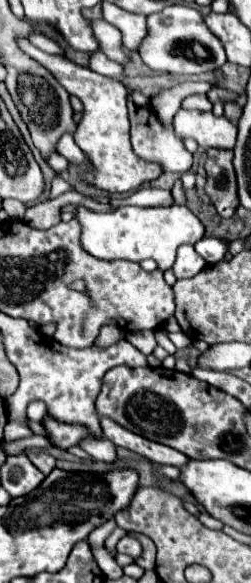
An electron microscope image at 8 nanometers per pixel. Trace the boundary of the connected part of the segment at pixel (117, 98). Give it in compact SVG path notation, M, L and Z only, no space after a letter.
M19 39L19 49L39 61L45 69L49 69L55 79L71 93L77 95L83 103L83 117L79 121L79 127L75 131L75 143L83 149L83 153L89 155L93 167L91 173L85 173L85 181L111 193L121 191L137 191L143 183L155 181L161 175L161 167L149 161L139 159L129 143L129 119L127 119L127 89L121 81L99 75L83 65L73 63L71 59L63 55L49 55L35 45L31 45L27 39Z

